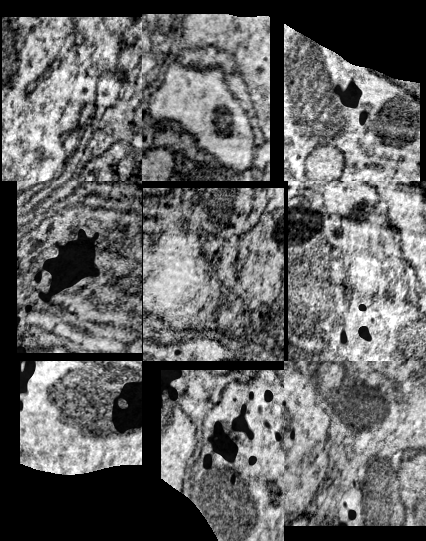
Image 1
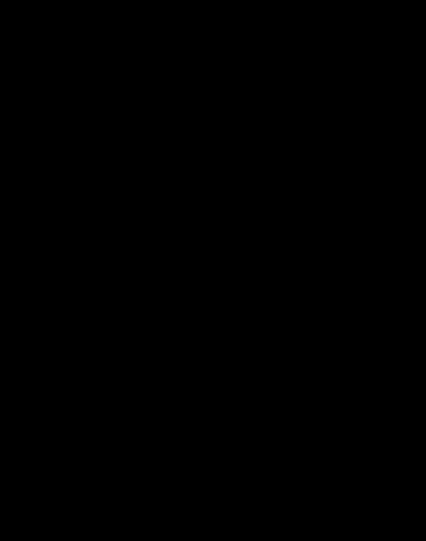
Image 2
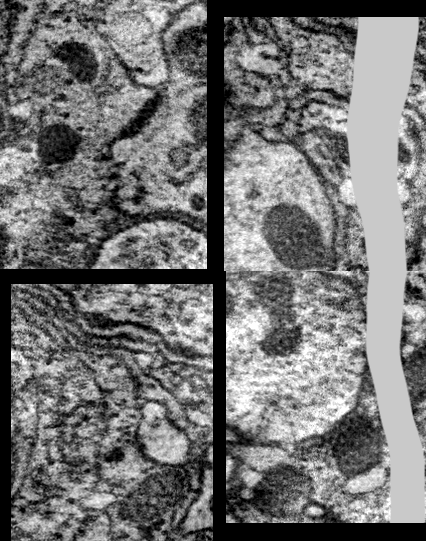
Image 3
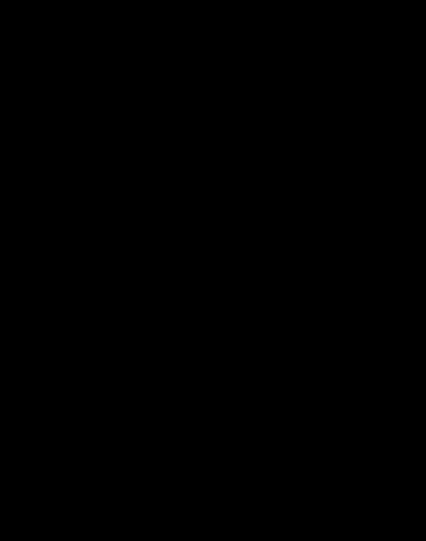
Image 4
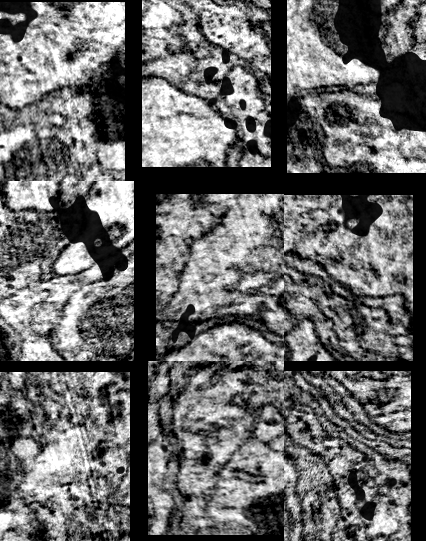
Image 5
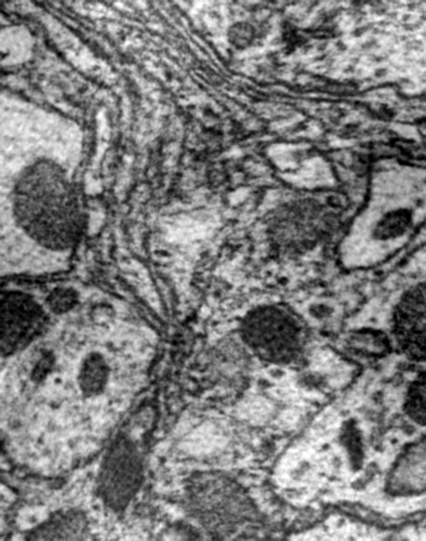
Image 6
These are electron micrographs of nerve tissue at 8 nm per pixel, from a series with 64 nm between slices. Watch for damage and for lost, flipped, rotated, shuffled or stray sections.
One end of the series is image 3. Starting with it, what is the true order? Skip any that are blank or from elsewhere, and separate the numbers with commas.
3, 5, 6, 1

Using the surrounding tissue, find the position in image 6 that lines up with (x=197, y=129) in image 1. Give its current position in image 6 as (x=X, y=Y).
(x=362, y=208)

